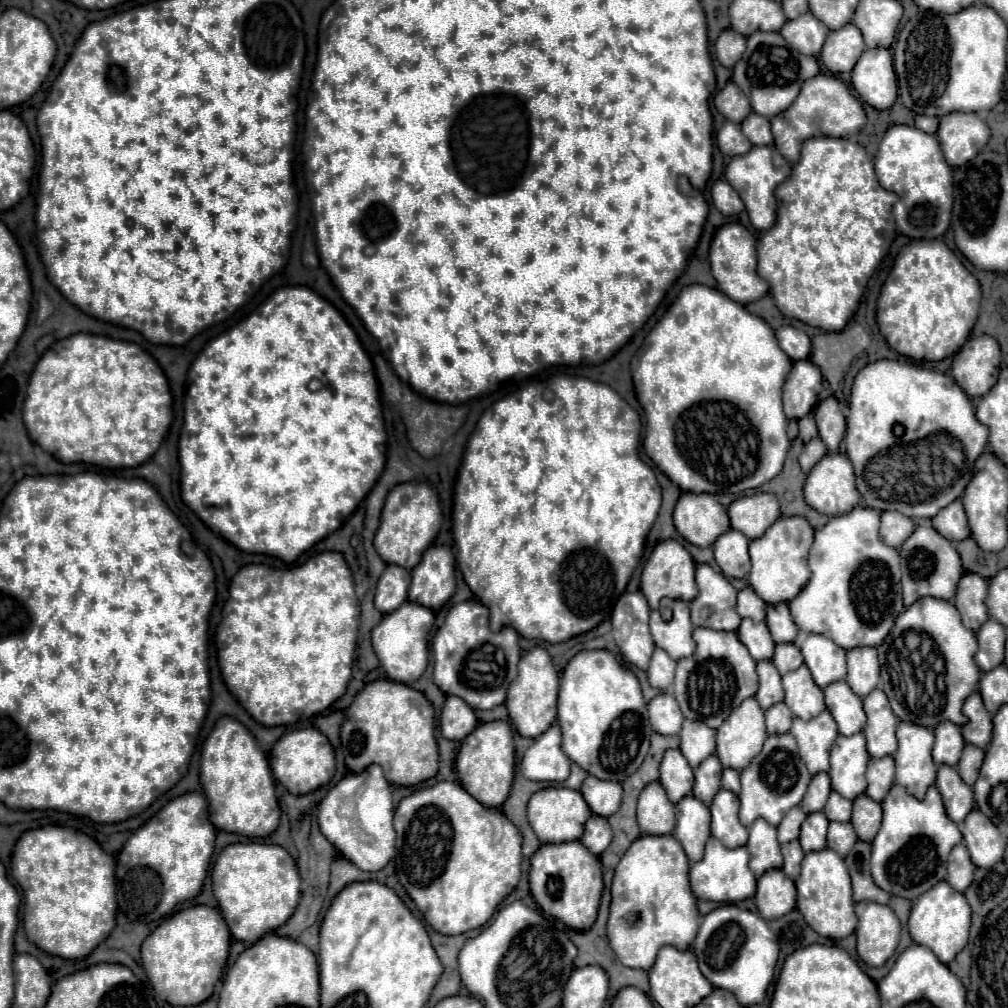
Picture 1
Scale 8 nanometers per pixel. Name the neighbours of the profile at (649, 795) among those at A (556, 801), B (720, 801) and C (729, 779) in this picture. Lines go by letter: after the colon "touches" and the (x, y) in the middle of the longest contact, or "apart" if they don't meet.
A: apart
B: apart
C: apart

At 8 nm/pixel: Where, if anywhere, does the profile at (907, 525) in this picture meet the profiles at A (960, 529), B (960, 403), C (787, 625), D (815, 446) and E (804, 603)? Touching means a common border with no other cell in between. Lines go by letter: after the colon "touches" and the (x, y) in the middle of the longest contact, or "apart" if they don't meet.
A: apart
B: touches (901, 513)
C: apart
D: apart
E: touches (881, 538)

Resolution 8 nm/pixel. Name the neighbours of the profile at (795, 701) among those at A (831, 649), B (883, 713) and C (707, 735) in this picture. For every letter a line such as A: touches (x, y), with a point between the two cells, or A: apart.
A: touches (811, 676)
B: apart
C: apart

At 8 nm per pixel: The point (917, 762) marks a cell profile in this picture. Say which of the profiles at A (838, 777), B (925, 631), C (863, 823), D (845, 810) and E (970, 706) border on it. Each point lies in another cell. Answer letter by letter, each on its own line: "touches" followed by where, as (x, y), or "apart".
A: apart
B: touches (916, 723)
C: apart
D: apart
E: apart

